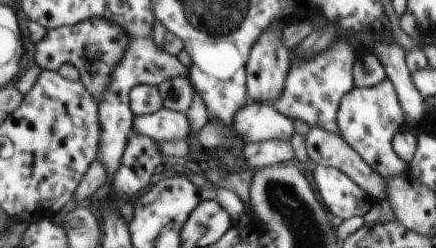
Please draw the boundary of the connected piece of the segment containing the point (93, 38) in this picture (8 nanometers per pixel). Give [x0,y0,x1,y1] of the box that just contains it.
[35,17,130,101]

